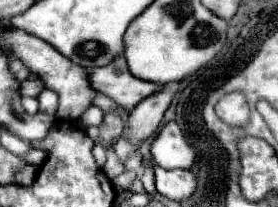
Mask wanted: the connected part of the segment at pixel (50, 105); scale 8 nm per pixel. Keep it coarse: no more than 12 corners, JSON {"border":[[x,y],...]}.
{"border":[[52,89],[38,95],[40,111],[54,115],[58,111],[58,95]]}

